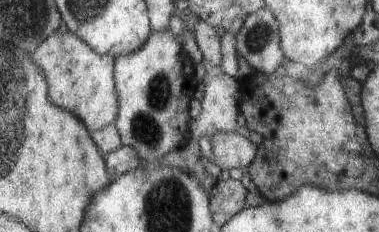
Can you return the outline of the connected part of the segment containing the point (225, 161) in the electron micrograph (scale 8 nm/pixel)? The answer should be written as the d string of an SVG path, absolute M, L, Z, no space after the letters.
M220 132L210 139L214 163L221 169L242 169L252 163L257 154L257 145L242 132Z

